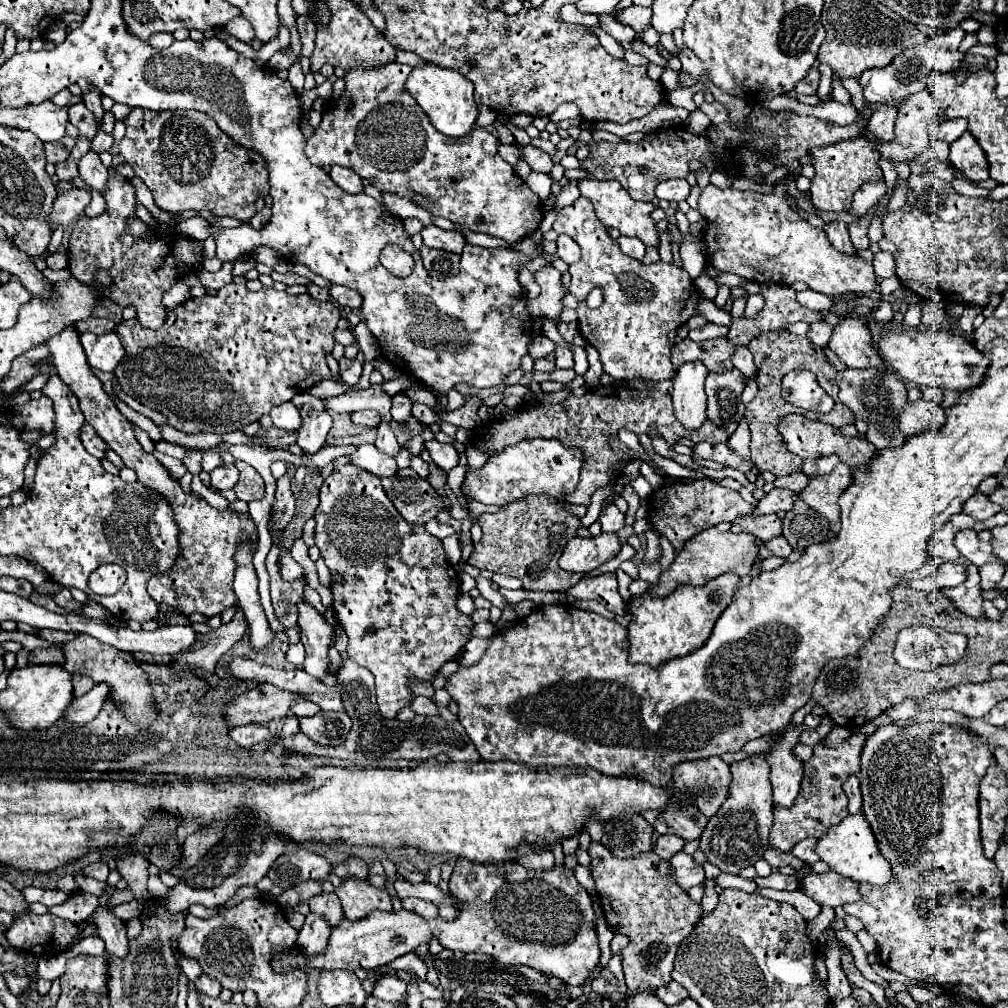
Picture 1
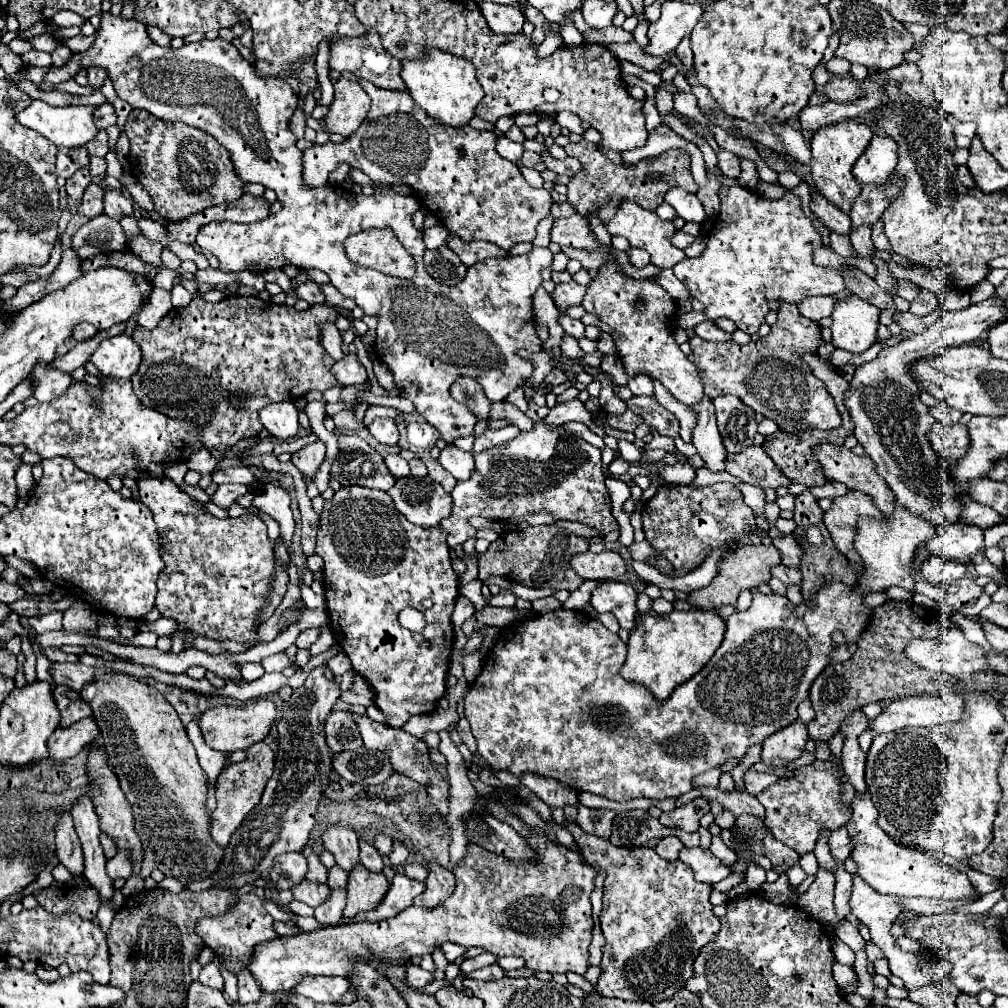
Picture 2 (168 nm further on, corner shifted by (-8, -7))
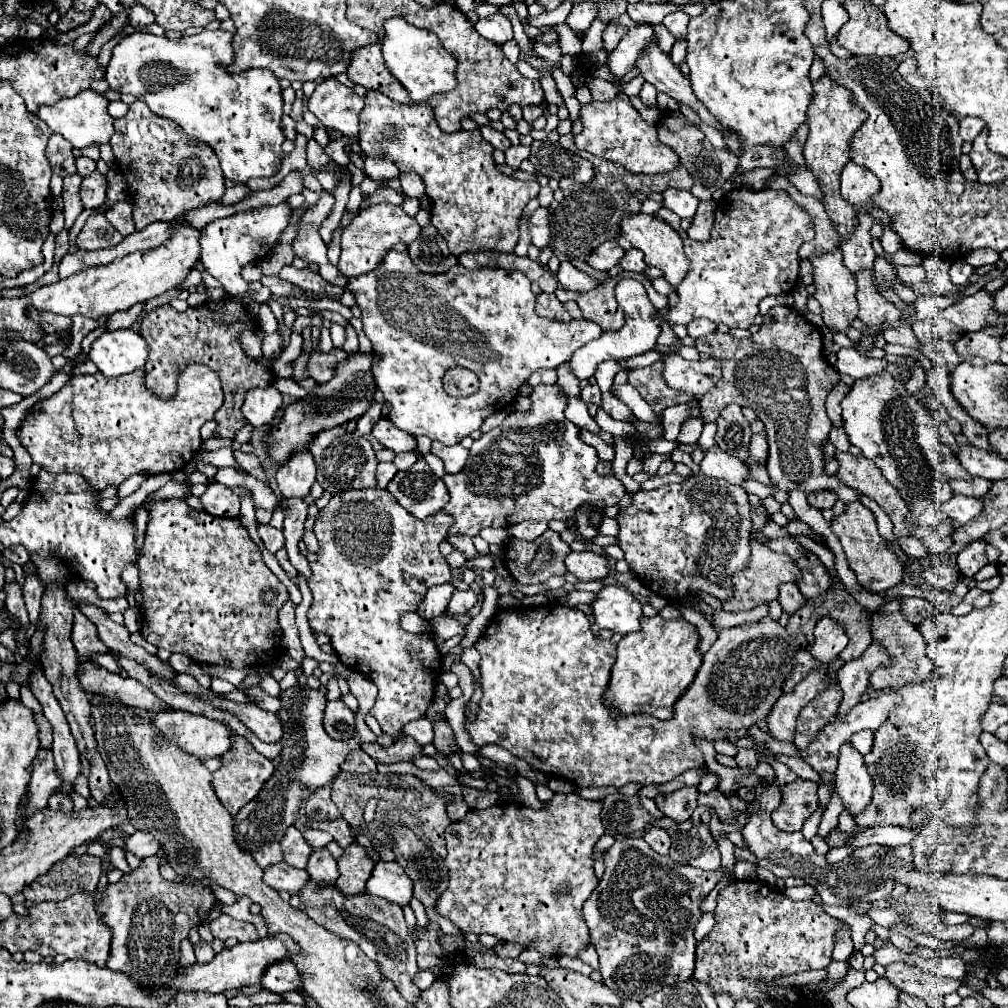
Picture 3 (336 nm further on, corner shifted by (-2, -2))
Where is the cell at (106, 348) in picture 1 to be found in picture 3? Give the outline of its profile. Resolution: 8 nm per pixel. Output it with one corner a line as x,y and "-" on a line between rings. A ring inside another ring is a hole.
116,329
102,333
88,353
88,359
106,377
118,377
142,369
148,357
146,341
132,329

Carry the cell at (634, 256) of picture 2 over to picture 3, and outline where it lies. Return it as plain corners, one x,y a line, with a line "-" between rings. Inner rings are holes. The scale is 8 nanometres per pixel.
630,249
624,253
624,257
620,259
620,265
624,271
636,271
636,273
642,273
646,269
646,263
644,263
644,255
642,251
638,249

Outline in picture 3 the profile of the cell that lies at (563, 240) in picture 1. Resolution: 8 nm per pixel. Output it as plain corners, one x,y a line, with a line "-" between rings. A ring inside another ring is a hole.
606,241
594,251
590,251
590,255
586,255
586,263
598,271
610,271
614,265
620,263
622,257
624,249
614,241

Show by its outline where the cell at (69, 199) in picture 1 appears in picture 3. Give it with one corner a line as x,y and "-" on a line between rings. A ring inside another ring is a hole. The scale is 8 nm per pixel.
94,171
94,175
82,179
80,187
80,199
86,209
96,209
104,203
106,199
106,177

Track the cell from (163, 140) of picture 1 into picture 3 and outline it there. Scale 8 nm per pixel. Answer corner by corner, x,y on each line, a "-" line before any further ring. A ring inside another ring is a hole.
134,101
128,113
114,121
114,129
110,145
128,181
137,231
155,221
171,221
178,213
202,207
208,201
222,199
226,185
216,151
186,135
172,119
154,115
144,101
-
180,175
186,175
188,185
182,183

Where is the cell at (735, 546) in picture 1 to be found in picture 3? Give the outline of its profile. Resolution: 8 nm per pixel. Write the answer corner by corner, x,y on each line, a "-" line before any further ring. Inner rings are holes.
752,541
752,555
748,565
734,573
732,577
732,597
722,603
724,611
750,611
760,603
770,603
778,597
778,585
786,581
798,581
798,567
794,565
792,557
774,553
768,545

